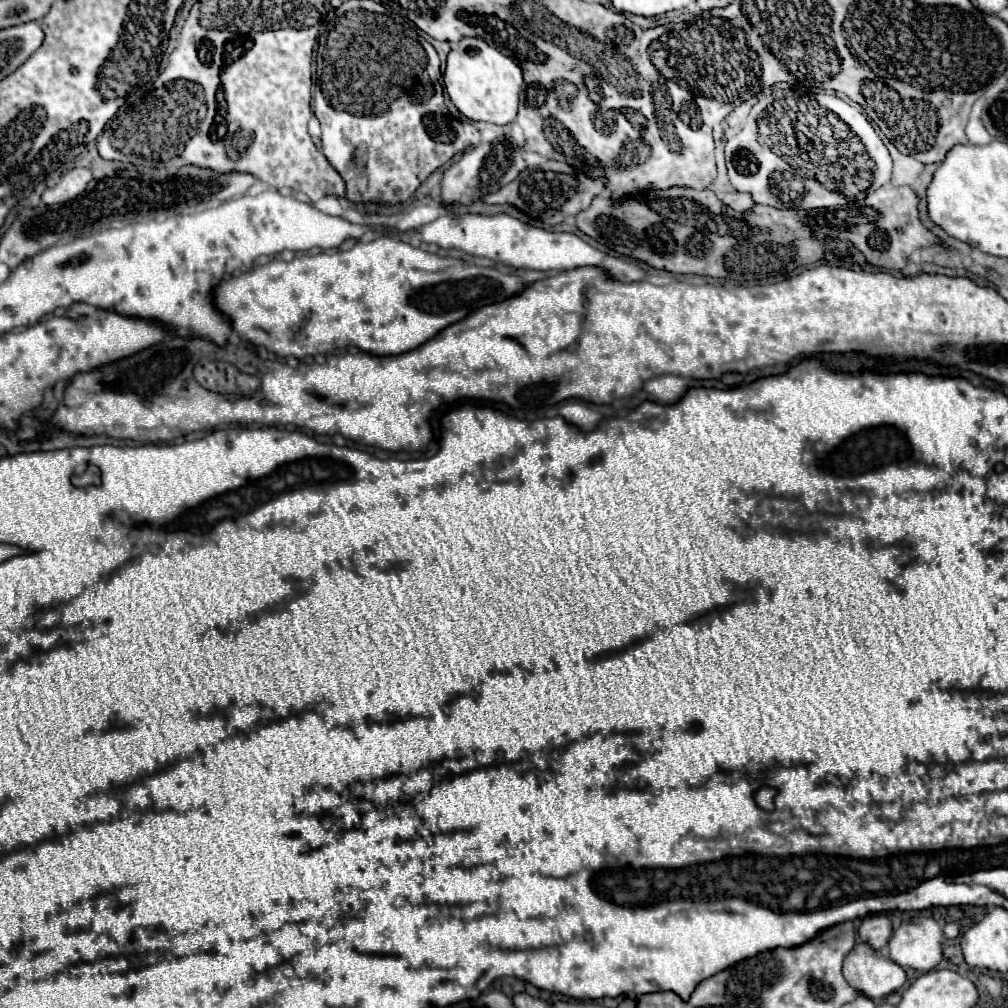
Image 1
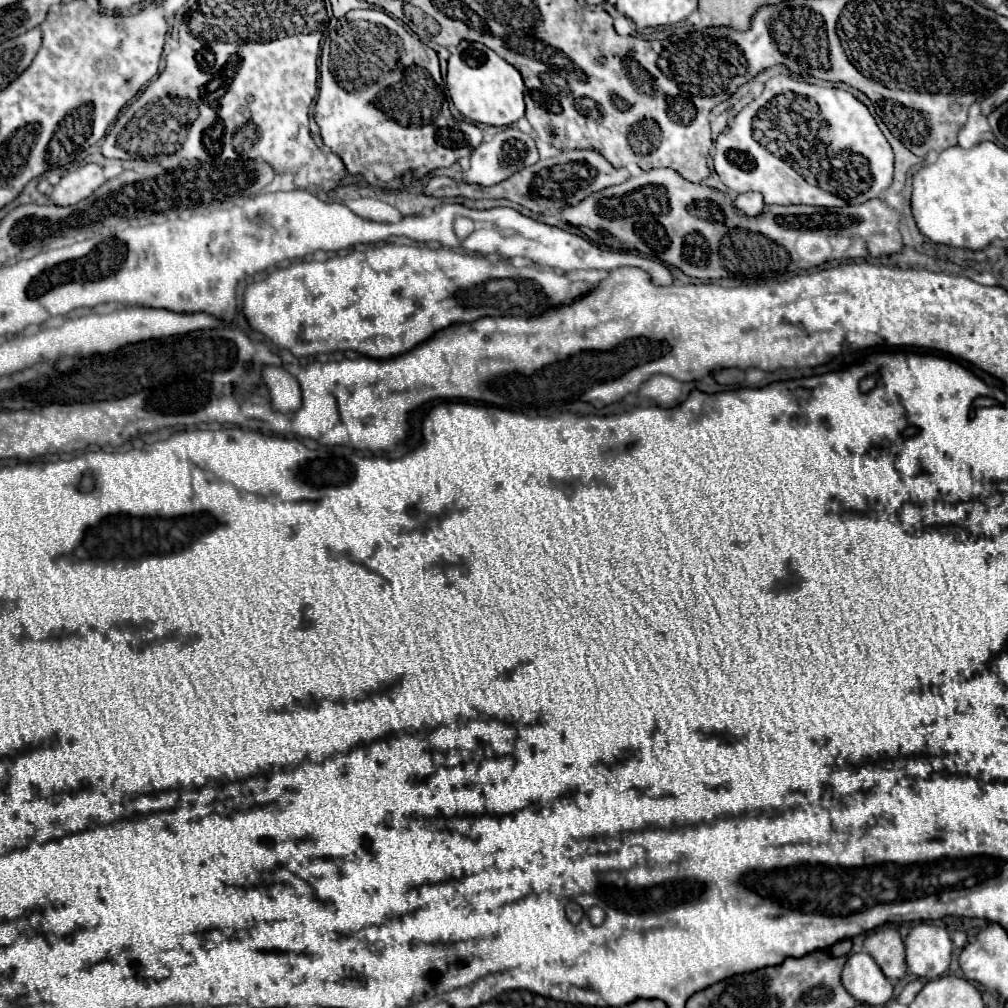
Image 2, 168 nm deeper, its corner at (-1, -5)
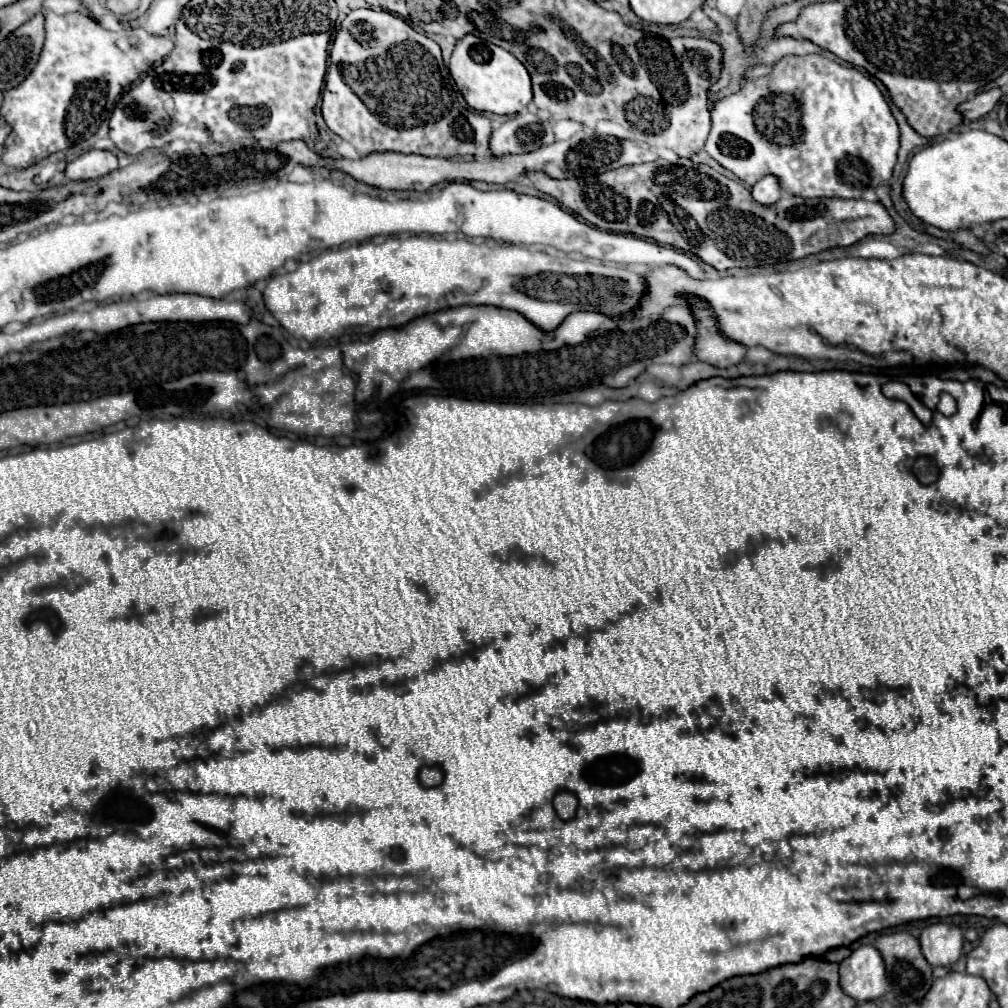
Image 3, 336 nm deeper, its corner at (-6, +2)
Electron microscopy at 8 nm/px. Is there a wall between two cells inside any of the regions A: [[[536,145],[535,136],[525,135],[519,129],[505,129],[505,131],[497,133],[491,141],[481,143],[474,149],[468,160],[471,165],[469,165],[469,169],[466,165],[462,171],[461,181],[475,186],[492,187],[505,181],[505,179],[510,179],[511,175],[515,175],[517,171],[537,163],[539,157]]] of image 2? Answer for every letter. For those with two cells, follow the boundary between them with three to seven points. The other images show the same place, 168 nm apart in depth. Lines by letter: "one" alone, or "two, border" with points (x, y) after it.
A: one

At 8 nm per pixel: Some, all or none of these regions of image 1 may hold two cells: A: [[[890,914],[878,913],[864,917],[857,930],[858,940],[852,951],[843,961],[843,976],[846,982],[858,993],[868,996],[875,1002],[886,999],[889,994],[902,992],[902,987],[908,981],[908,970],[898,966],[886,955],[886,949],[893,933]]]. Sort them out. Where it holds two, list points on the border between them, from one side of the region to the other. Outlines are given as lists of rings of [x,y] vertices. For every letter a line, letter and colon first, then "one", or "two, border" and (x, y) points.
A: two, border (859, 941), (873, 949), (885, 952)

